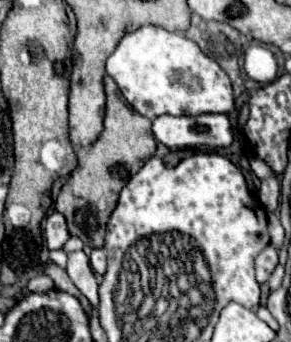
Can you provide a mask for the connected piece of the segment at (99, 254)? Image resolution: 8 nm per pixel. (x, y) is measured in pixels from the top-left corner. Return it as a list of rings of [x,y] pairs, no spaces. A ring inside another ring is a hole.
[[[93,249],[91,253],[91,265],[93,265],[93,271],[97,275],[103,275],[107,271],[107,259],[105,259],[105,251],[103,249]]]

